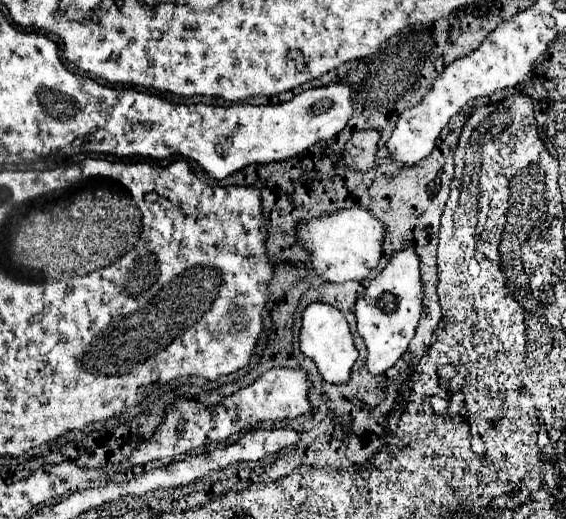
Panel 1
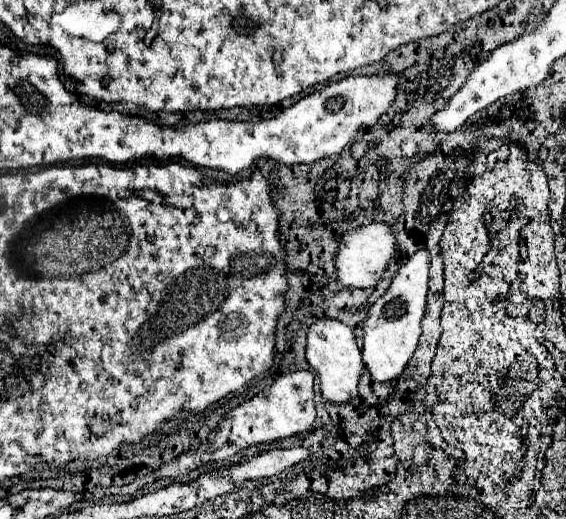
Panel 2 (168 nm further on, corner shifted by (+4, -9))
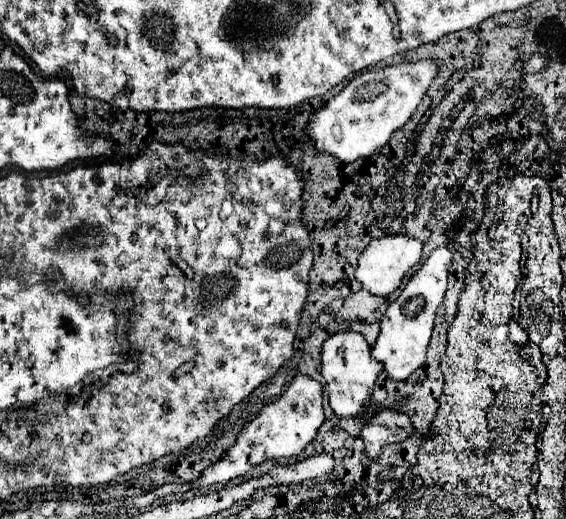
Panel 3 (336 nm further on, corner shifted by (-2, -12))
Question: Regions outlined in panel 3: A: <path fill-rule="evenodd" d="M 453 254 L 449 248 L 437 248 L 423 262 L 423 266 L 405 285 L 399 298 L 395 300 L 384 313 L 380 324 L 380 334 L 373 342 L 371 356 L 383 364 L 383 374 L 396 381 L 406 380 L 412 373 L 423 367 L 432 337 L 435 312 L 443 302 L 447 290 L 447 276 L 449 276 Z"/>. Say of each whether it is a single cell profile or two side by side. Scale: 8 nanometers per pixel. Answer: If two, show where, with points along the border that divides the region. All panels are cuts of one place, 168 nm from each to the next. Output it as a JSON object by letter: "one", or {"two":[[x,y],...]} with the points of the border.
{"A":"one"}

